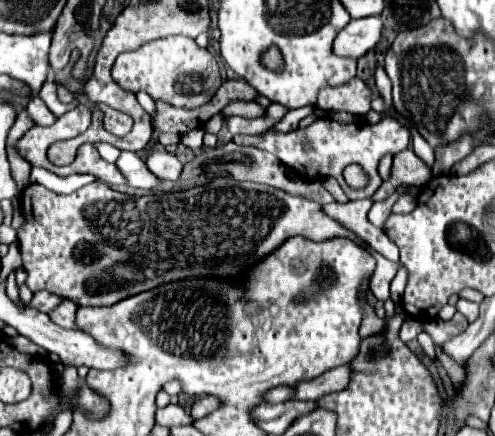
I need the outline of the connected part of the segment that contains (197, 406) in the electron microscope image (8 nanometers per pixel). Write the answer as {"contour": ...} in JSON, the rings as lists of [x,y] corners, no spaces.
{"contour":[[[213,396],[199,398],[199,400],[195,400],[193,406],[191,406],[191,416],[193,416],[193,420],[199,420],[199,418],[207,416],[209,412],[213,412],[217,406],[219,406],[219,400],[213,398]]]}

